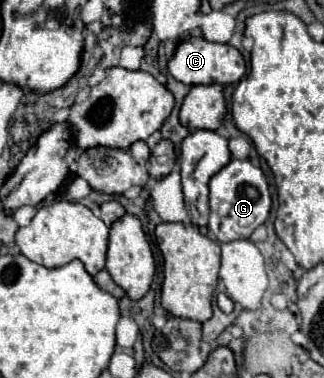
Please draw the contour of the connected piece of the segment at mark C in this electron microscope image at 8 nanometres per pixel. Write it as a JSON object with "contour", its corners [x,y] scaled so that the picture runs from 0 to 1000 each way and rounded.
{"contour":[[[627,98],[565,103],[546,119],[515,177],[522,177],[522,198],[571,225],[651,225],[651,220],[707,225],[707,220],[731,220],[756,198],[750,146],[725,124],[694,114],[657,114]]]}

